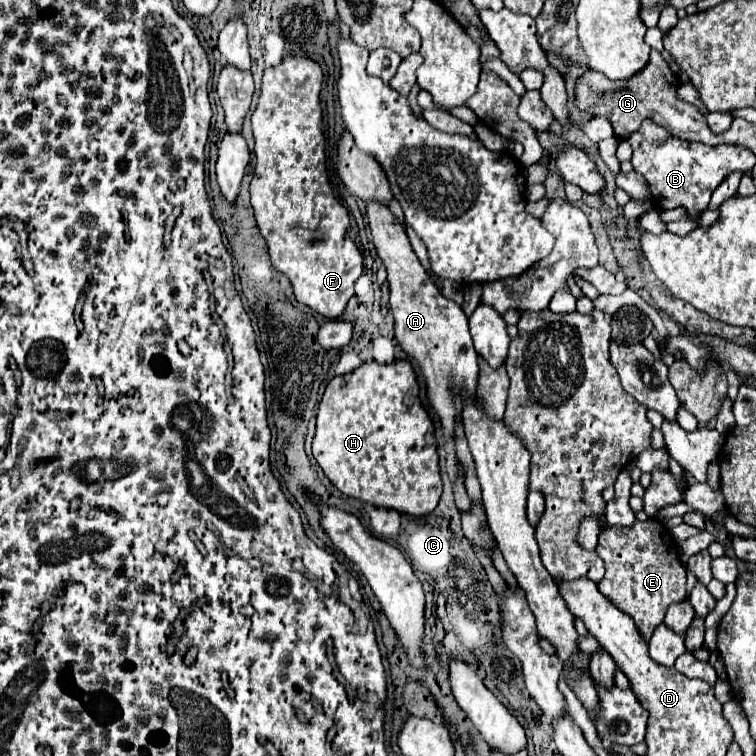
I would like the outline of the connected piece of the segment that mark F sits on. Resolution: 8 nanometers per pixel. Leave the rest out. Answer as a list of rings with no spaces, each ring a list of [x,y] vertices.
[[[285,56],[283,62],[279,66],[273,68],[265,68],[263,74],[263,88],[261,88],[261,96],[253,114],[253,136],[255,136],[255,170],[253,170],[253,180],[251,180],[251,206],[255,212],[255,220],[257,226],[263,234],[263,238],[267,240],[269,246],[269,256],[273,266],[283,272],[295,290],[295,298],[301,304],[307,304],[309,308],[313,308],[315,312],[323,314],[325,318],[337,318],[341,316],[341,312],[345,310],[347,300],[353,296],[353,284],[355,280],[363,273],[363,255],[351,236],[348,235],[350,230],[349,215],[346,207],[339,204],[339,200],[333,196],[333,190],[329,186],[329,178],[327,178],[327,164],[325,164],[325,134],[323,134],[323,110],[321,110],[321,84],[323,84],[323,70],[321,66],[313,60],[313,58],[305,58],[305,56]]]

